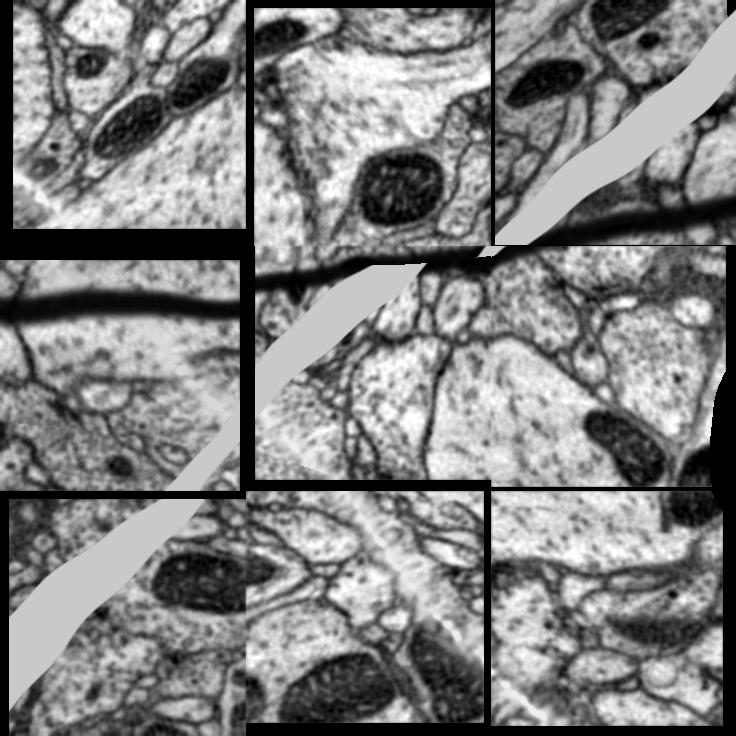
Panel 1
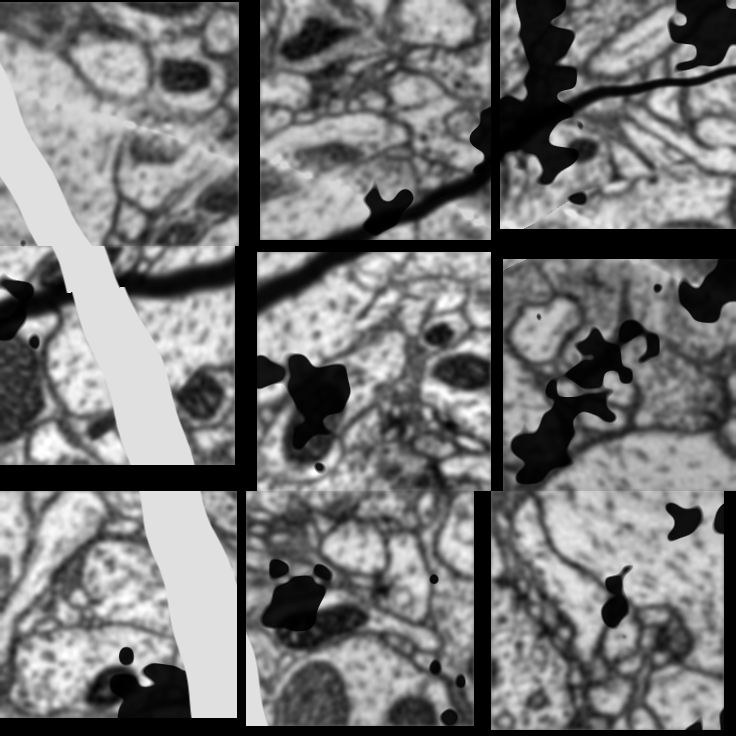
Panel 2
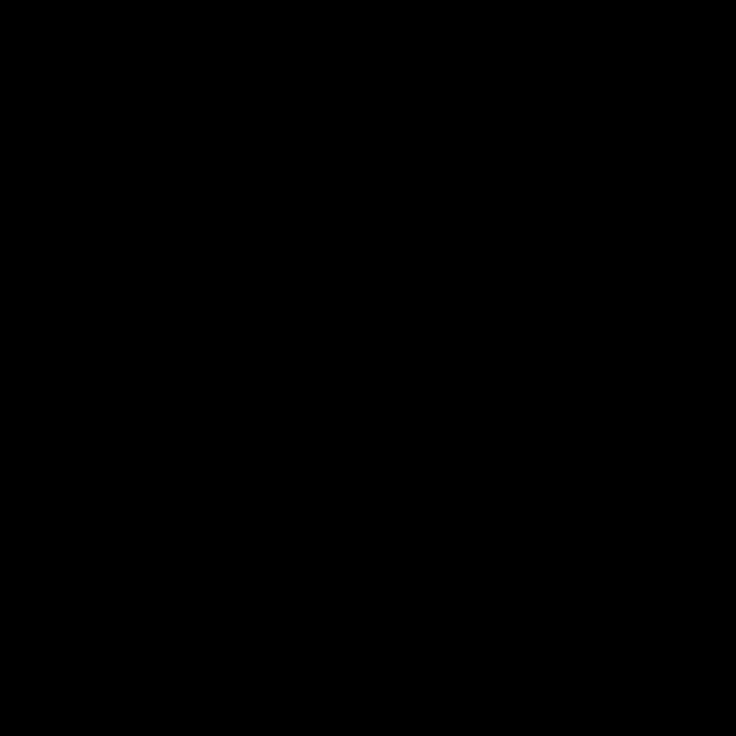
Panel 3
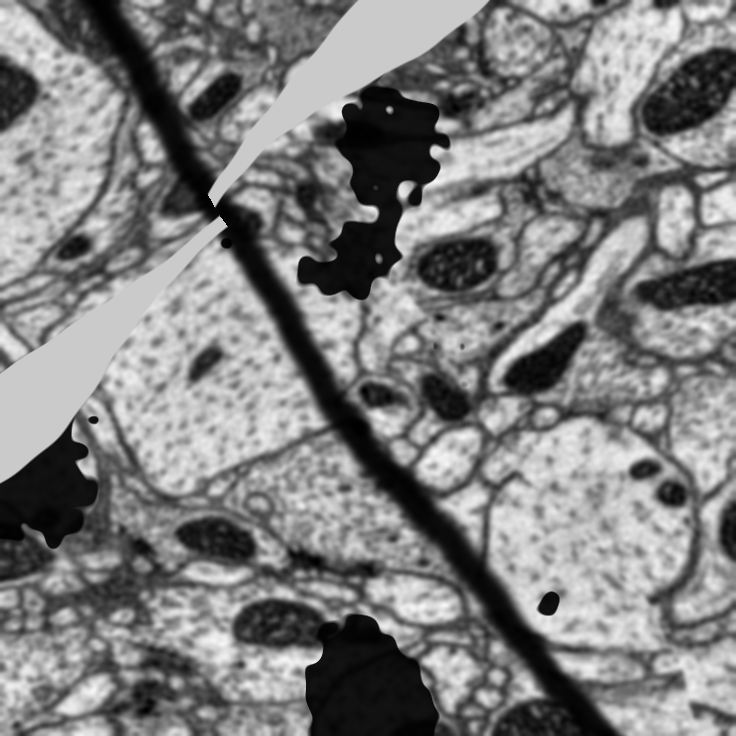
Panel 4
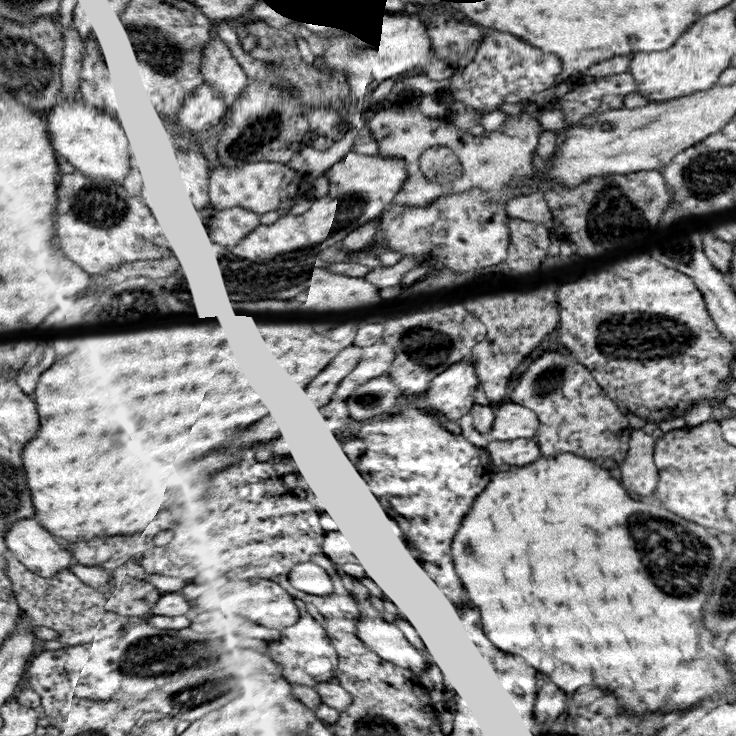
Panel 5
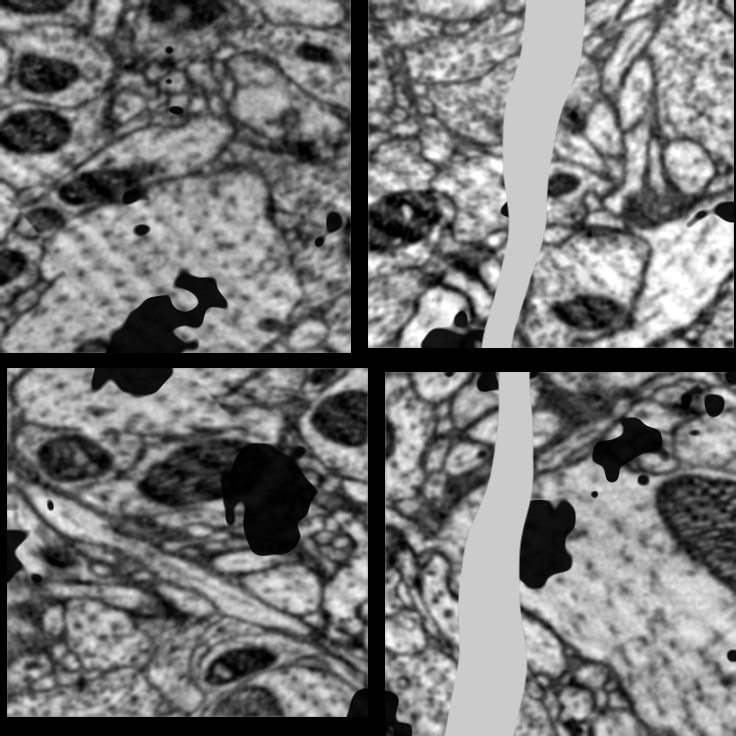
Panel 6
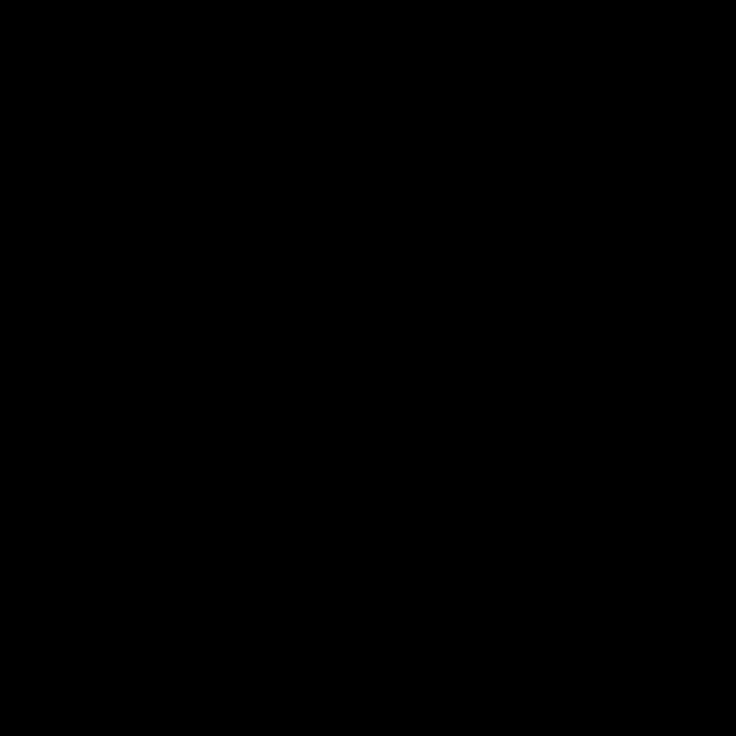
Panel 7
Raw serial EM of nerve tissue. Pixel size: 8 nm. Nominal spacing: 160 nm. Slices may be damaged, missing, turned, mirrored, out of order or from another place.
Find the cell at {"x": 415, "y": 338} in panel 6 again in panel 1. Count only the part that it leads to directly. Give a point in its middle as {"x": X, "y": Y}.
{"x": 400, "y": 308}

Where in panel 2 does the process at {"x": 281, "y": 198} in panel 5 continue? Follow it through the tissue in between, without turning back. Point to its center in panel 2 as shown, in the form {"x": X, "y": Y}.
{"x": 289, "y": 90}

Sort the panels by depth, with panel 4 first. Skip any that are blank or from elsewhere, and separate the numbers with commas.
4, 1, 5, 2, 6

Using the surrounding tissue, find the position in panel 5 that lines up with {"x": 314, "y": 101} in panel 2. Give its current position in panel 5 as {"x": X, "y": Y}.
{"x": 277, "y": 193}

